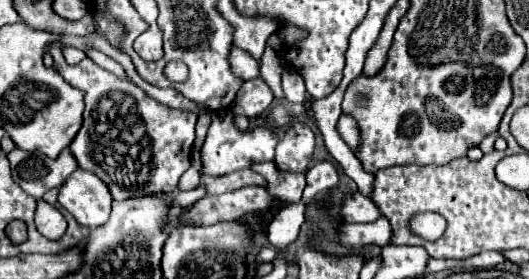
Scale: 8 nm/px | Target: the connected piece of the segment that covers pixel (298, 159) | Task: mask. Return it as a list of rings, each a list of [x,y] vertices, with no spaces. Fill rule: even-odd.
[[[293,121],[285,129],[285,137],[275,147],[275,165],[281,171],[305,173],[313,161],[315,135],[305,123]]]

